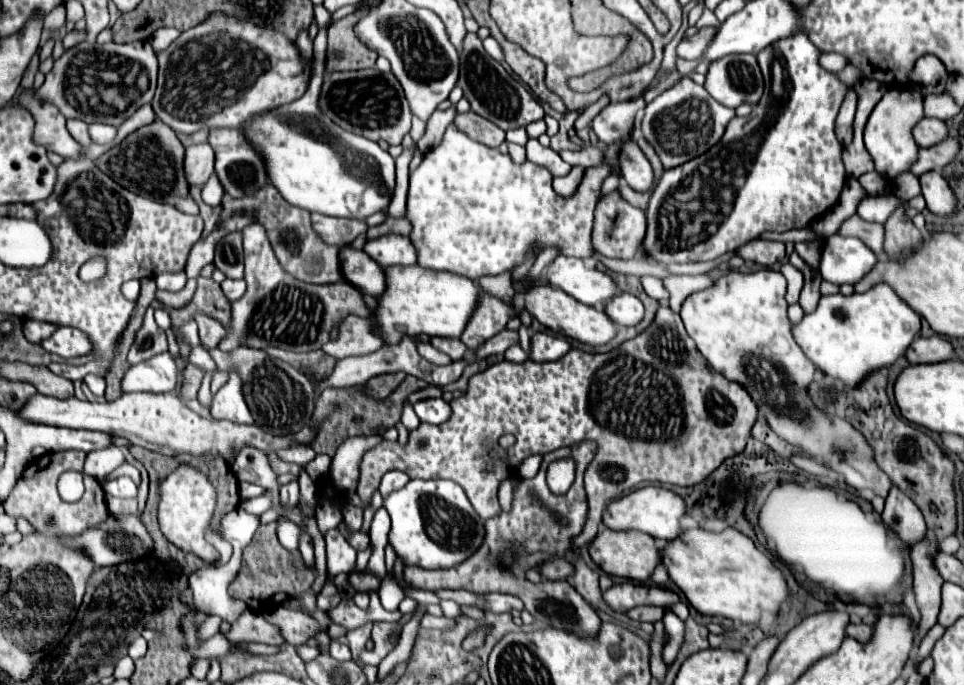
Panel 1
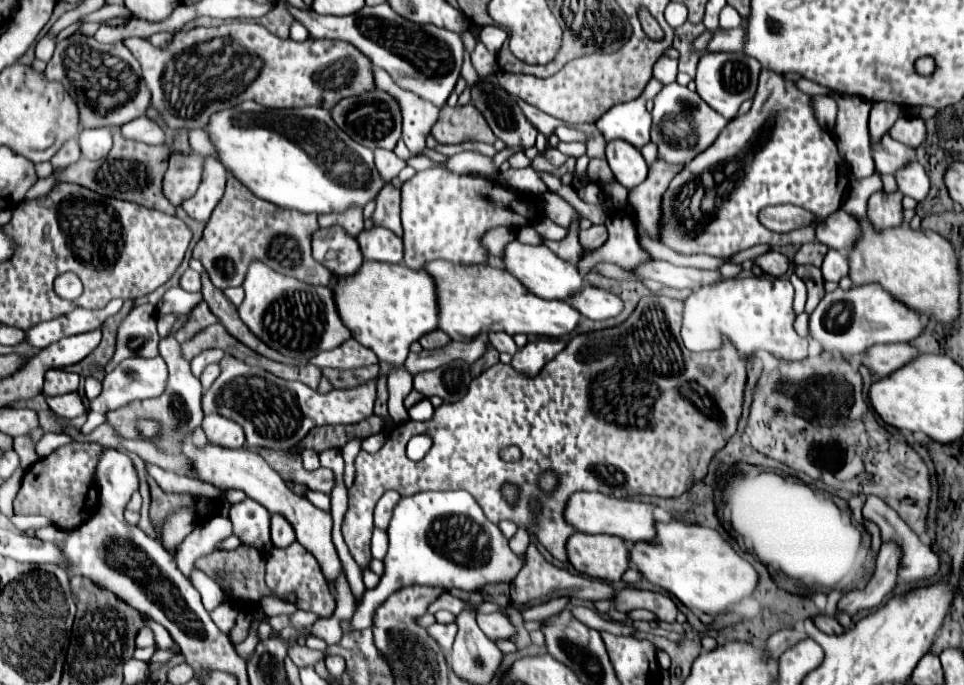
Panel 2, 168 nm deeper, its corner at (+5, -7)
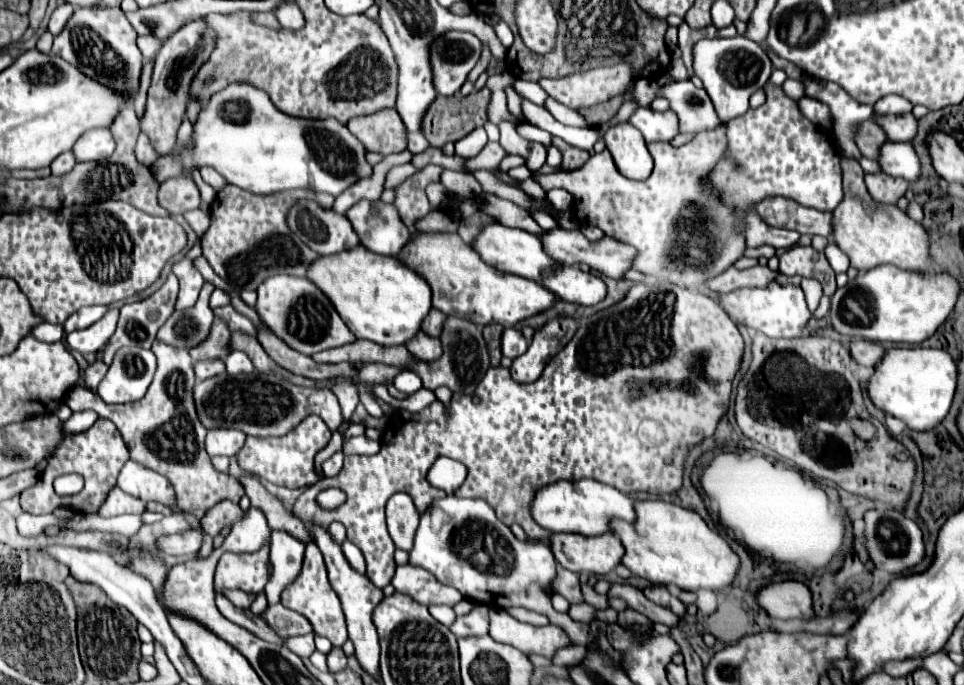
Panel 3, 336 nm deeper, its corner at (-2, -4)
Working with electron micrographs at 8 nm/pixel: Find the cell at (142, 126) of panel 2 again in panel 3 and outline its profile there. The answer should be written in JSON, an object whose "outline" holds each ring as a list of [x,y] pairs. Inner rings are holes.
{"outline":[[[140,132],[140,138],[138,138],[138,144],[136,144],[136,156],[140,158],[140,162],[144,164],[154,164],[156,162],[156,158],[160,158],[160,154],[156,154],[156,150],[154,150],[154,146],[152,146],[152,142],[150,142],[150,138],[144,134],[144,132]]]}

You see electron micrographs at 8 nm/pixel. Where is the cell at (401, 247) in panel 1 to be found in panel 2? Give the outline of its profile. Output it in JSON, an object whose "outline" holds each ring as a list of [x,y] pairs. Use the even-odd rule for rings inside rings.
{"outline":[[[371,227],[357,235],[361,253],[369,261],[401,263],[403,261],[403,239],[385,227]]]}

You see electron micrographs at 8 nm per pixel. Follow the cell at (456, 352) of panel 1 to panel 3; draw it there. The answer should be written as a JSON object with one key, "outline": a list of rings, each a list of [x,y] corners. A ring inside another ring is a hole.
{"outline":[[[432,308],[430,314],[428,314],[428,318],[422,324],[422,332],[428,334],[428,336],[432,336],[432,338],[440,338],[442,328],[444,328],[444,320],[446,320],[446,316],[440,314],[440,310]]]}

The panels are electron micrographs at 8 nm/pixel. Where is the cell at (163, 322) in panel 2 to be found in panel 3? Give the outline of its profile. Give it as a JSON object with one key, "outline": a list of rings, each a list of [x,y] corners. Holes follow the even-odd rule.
{"outline":[[[188,258],[176,262],[172,272],[180,280],[180,292],[178,292],[178,300],[176,300],[174,310],[188,310],[188,308],[192,308],[196,304],[196,298],[200,294],[204,278],[198,274],[192,260],[188,260]]]}

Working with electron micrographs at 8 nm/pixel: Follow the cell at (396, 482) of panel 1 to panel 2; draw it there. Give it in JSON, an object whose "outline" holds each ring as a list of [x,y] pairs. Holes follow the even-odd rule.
{"outline":[[[389,491],[389,493],[385,493],[385,495],[379,499],[379,503],[377,503],[377,507],[375,507],[375,527],[377,527],[377,529],[387,531],[389,521],[391,521],[391,513],[393,513],[393,507],[397,505],[399,499],[401,499],[401,495],[395,493],[395,491]]]}

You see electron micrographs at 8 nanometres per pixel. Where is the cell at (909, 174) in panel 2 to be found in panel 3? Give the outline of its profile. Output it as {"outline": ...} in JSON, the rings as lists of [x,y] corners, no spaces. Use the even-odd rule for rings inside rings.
{"outline":[[[886,142],[880,150],[880,166],[888,176],[904,178],[908,182],[916,182],[922,174],[920,158],[908,142]]]}

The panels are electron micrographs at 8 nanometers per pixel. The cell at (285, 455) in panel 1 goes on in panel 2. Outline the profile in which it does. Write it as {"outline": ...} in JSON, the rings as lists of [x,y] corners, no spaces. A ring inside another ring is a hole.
{"outline":[[[305,449],[305,451],[303,451],[303,465],[305,465],[305,469],[309,469],[309,471],[319,469],[319,467],[321,467],[319,455],[317,455],[313,449]]]}

